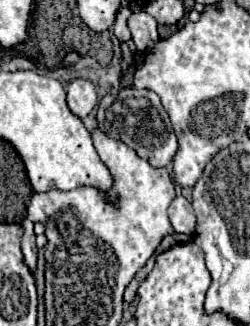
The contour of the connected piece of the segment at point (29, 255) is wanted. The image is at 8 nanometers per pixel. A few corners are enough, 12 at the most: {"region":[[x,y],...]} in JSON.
{"region":[[24,218],[22,252],[30,272],[36,272],[38,248],[34,244],[32,220]]}

